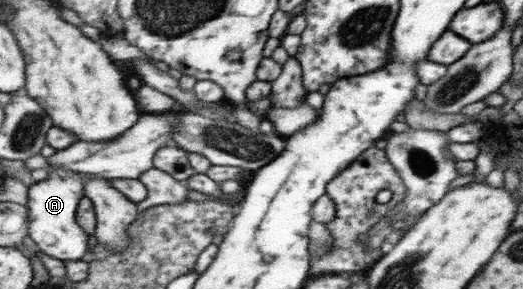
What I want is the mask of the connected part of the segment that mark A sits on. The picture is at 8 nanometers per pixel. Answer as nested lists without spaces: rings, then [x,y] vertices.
[[[49,166],[50,176],[29,187],[28,208],[30,214],[30,236],[42,253],[65,261],[80,261],[86,246],[88,236],[78,221],[80,199],[83,198],[84,178],[78,172],[68,168],[52,168]]]

